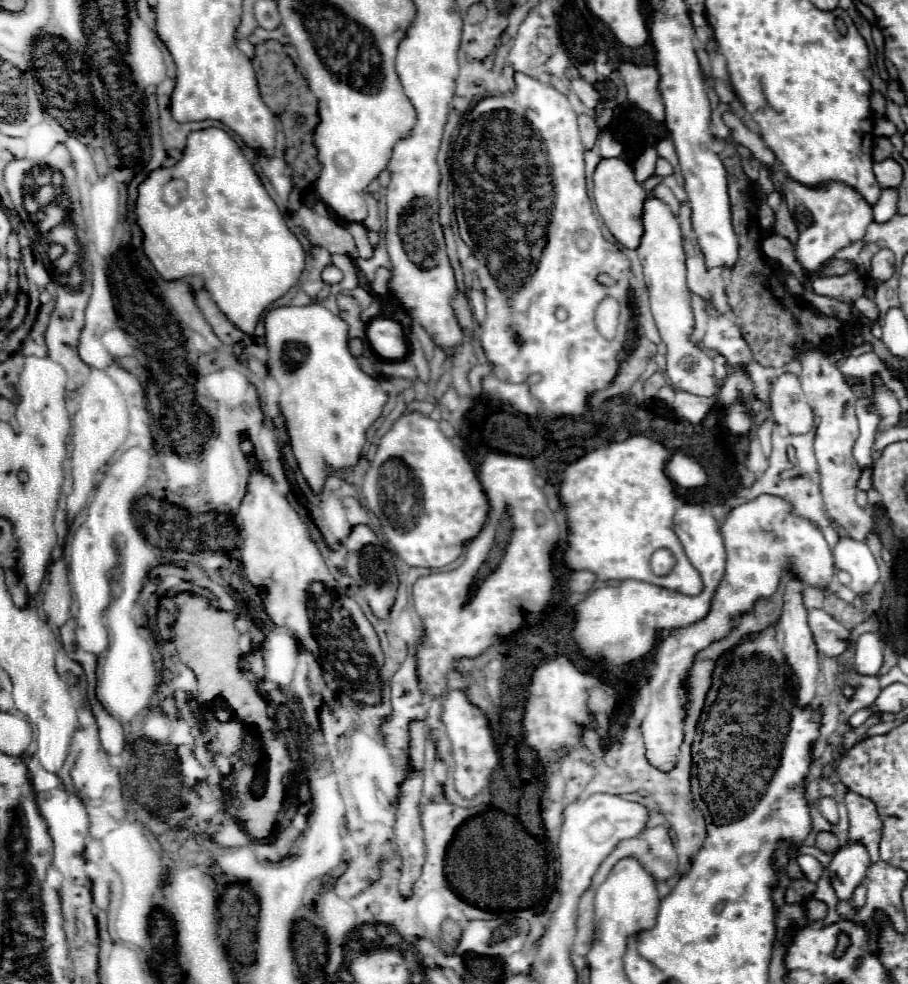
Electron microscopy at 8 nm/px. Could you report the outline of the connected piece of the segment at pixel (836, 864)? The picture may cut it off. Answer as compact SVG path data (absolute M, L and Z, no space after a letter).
M860 844L842 846L828 866L828 876L832 888L840 900L850 900L856 886L866 878L866 870L870 866L870 856L866 848Z

